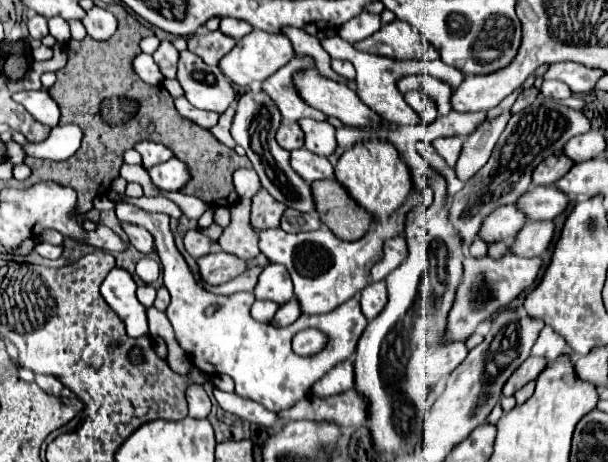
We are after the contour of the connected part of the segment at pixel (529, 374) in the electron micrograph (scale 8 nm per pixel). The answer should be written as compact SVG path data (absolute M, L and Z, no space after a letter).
M529 356L515 372L513 376L507 380L505 388L503 388L503 394L505 396L513 396L519 388L523 388L527 382L531 380L537 380L537 376L543 372L543 368L547 368L547 360L545 358L535 358L535 356Z

